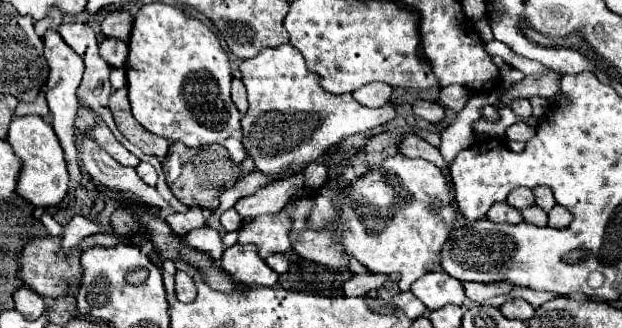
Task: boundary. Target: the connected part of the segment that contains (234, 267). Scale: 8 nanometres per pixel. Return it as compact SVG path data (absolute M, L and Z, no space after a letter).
M234 244L224 250L220 268L244 286L276 286L278 274L258 256L252 244Z

